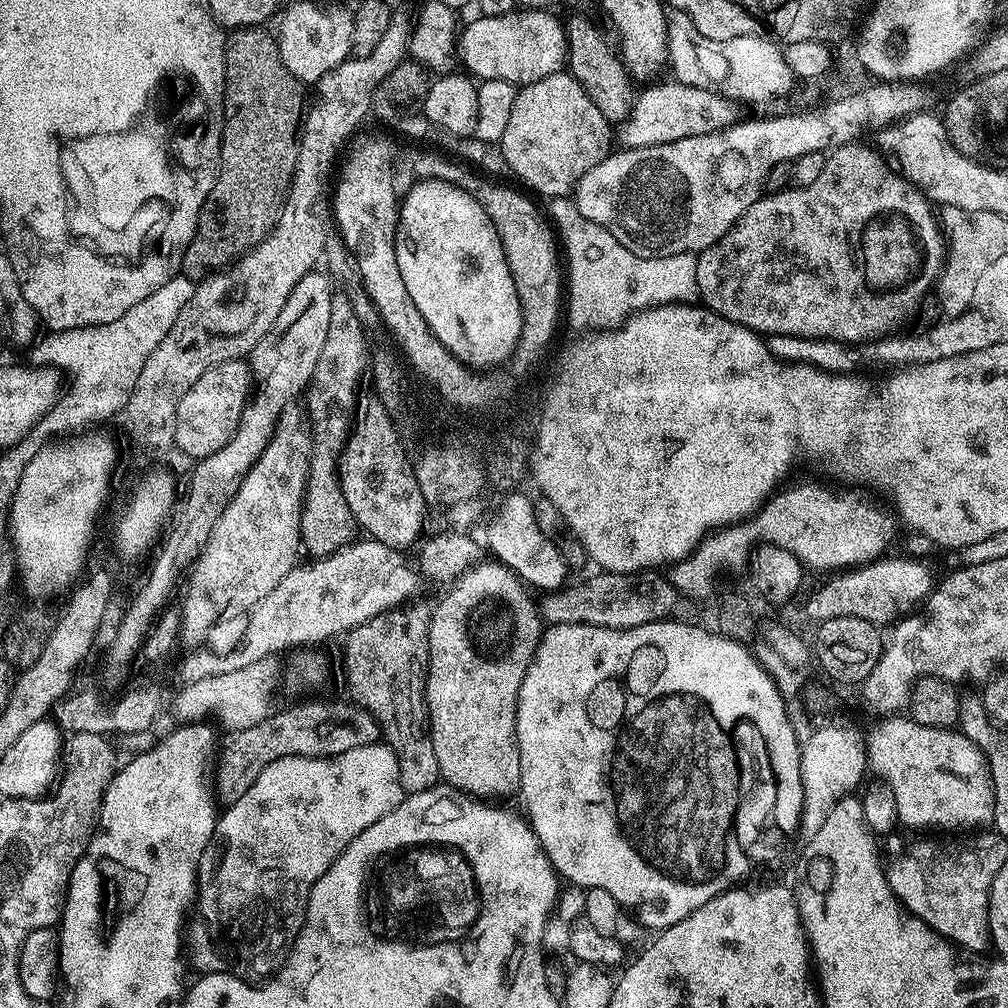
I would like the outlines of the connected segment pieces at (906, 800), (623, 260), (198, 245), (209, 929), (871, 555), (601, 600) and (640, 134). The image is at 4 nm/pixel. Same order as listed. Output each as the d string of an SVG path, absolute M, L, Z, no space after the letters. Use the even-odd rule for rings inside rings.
M890 718L886 724L882 725L873 736L867 737L868 746L868 763L871 771L876 771L875 775L881 780L885 780L890 786L890 790L894 790L894 799L898 801L898 818L903 827L908 828L937 828L940 832L948 832L944 834L972 834L977 830L988 830L993 827L992 819L994 818L994 788L992 786L993 776L988 770L988 757L970 738L966 738L963 732L959 730L951 730L948 728L930 728L922 726L918 722L914 722L911 718L903 718L904 720L896 720L900 718Z
M556 198L551 204L550 220L566 257L566 320L578 331L588 332L584 334L607 332L648 308L657 308L663 304L694 304L700 300L696 256L693 253L674 254L666 258L638 258L638 254L630 254L630 250L626 250L626 246L622 246L622 242L618 242L610 230L583 216L571 199Z
M260 26L255 28L239 28L233 31L226 40L224 48L224 134L220 137L218 145L220 158L216 181L212 184L211 194L204 200L204 205L198 218L196 233L180 263L180 272L187 280L193 282L206 280L213 274L235 265L245 253L257 248L272 233L273 226L278 222L278 218L282 214L284 199L288 196L288 191L294 178L294 170L298 162L298 150L300 149L299 135L302 131L302 121L306 115L306 100L304 104L304 92L306 92L306 88L305 85L294 78L294 74L290 74L290 70L286 70L286 66L282 62L282 54L280 53L277 37L273 33L271 36L270 33L264 31L268 30Z
M381 742L370 746L358 746L358 750L346 750L346 754L337 756L291 756L290 758L278 758L278 762L270 762L262 774L258 774L254 786L242 794L242 798L231 801L228 809L223 809L222 815L216 821L216 829L212 835L212 843L202 854L200 859L200 874L198 877L198 912L200 908L200 920L204 924L191 925L190 928L190 960L197 964L201 973L230 972L241 978L253 978L252 976L271 977L283 968L288 956L292 953L292 946L295 944L298 934L304 929L304 919L308 909L308 899L312 893L313 886L330 870L330 866L342 853L378 818L390 814L402 803L405 798L404 787L400 781L400 767L394 750L389 748L387 743Z
M808 482L795 492L780 496L764 516L756 512L753 524L748 528L749 534L784 547L805 569L828 572L824 574L859 568L881 559L896 536L897 513L883 512L871 495L862 500L859 495L849 495L845 490L831 492L819 486L819 483Z
M656 570L642 572L597 571L597 576L581 584L547 593L539 601L541 617L553 624L593 624L603 628L646 626L655 620L667 620L680 604L682 593L668 581L667 575Z
M679 82L672 84L658 84L654 88L648 88L645 92L641 91L632 102L632 109L624 120L619 121L614 136L620 139L619 147L625 148L649 148L650 146L662 146L666 142L678 142L682 138L694 138L698 134L710 134L720 128L729 128L730 125L737 123L738 115L733 103L716 92L707 92L704 88L686 86Z

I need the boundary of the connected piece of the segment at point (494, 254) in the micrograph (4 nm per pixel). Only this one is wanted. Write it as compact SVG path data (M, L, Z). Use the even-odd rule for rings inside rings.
M430 180L405 195L396 221L398 274L402 274L402 282L406 282L406 290L414 298L414 306L418 306L418 314L422 314L434 338L448 353L469 369L492 370L495 364L513 359L522 334L522 306L494 222L486 218L486 210L482 210L471 191L460 187L457 183Z

